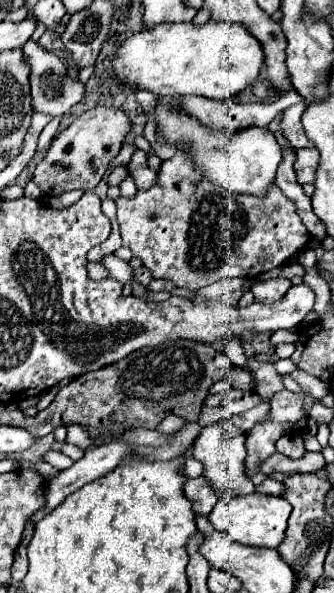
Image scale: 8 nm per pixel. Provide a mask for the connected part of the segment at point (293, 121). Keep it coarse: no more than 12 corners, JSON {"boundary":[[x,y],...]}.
{"boundary":[[306,103],[292,105],[280,117],[280,129],[294,149],[310,147],[300,117]]}

